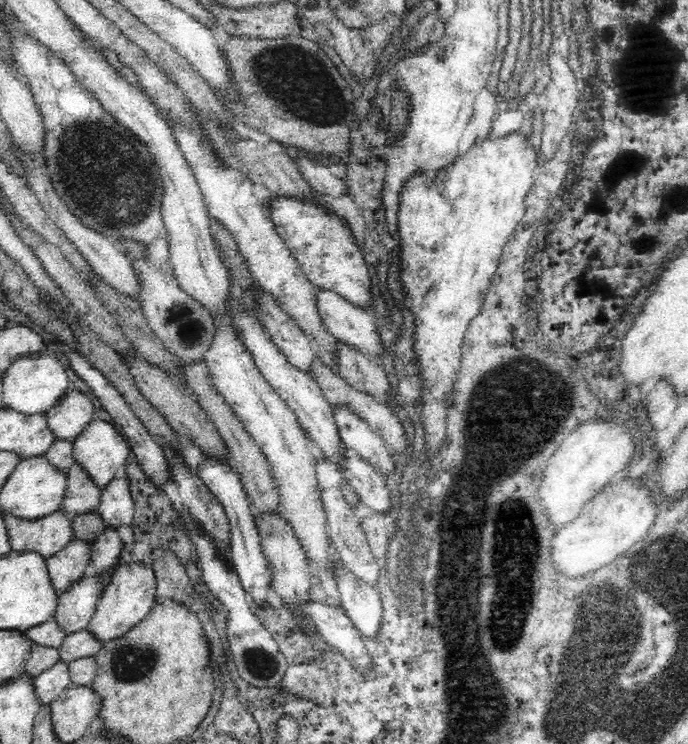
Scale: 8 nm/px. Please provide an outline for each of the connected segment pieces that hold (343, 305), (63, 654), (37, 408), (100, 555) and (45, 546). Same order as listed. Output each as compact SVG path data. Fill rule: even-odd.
M323 289L317 290L317 309L325 329L332 336L346 340L340 344L372 356L382 354L384 348L376 332L376 318L370 310L355 307L338 293Z
M87 628L68 634L59 646L60 661L70 664L79 658L94 657L103 643L97 640Z
M20 353L2 372L2 394L5 408L21 413L45 413L72 387L66 369L54 354Z
M112 527L106 528L97 537L92 546L93 550L89 561L94 567L93 576L99 576L103 572L106 572L113 564L116 564L124 548L118 534L118 529Z
M58 510L36 520L4 516L12 551L38 552L46 559L75 539L72 518Z

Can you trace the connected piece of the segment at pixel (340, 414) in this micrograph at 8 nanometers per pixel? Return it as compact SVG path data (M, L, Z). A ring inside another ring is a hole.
M335 405L333 414L339 435L347 450L356 450L363 460L375 468L380 468L384 475L394 473L395 462L392 460L390 448L366 421L356 413L351 414L350 410L335 408Z

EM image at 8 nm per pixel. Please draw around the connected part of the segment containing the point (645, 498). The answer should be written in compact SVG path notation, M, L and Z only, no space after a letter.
M622 480L602 490L582 508L580 516L572 520L553 538L553 563L565 576L580 577L584 572L594 572L602 564L624 554L634 546L652 526L656 518L656 504L646 486L636 486L636 480Z

